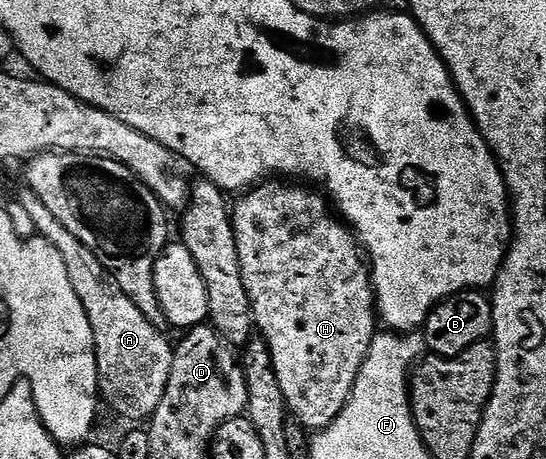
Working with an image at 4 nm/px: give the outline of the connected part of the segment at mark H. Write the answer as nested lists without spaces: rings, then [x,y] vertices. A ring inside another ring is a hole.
[[[295,181],[260,182],[246,193],[240,194],[236,198],[239,199],[236,203],[234,200],[233,210],[231,211],[231,228],[235,230],[237,257],[241,265],[241,277],[245,285],[245,293],[251,302],[253,323],[258,334],[269,345],[269,353],[273,357],[273,369],[277,373],[277,381],[283,390],[283,400],[286,401],[288,412],[293,416],[294,422],[299,423],[303,428],[316,432],[331,424],[343,412],[343,407],[349,401],[351,390],[357,381],[361,365],[371,347],[371,340],[377,334],[377,328],[375,328],[375,323],[377,327],[377,312],[375,310],[375,290],[371,285],[369,263],[360,248],[359,240],[355,238],[350,227],[344,225],[332,214],[329,210],[328,200],[318,190],[315,190],[315,192],[310,191],[310,189],[315,190],[310,186],[300,185]]]

